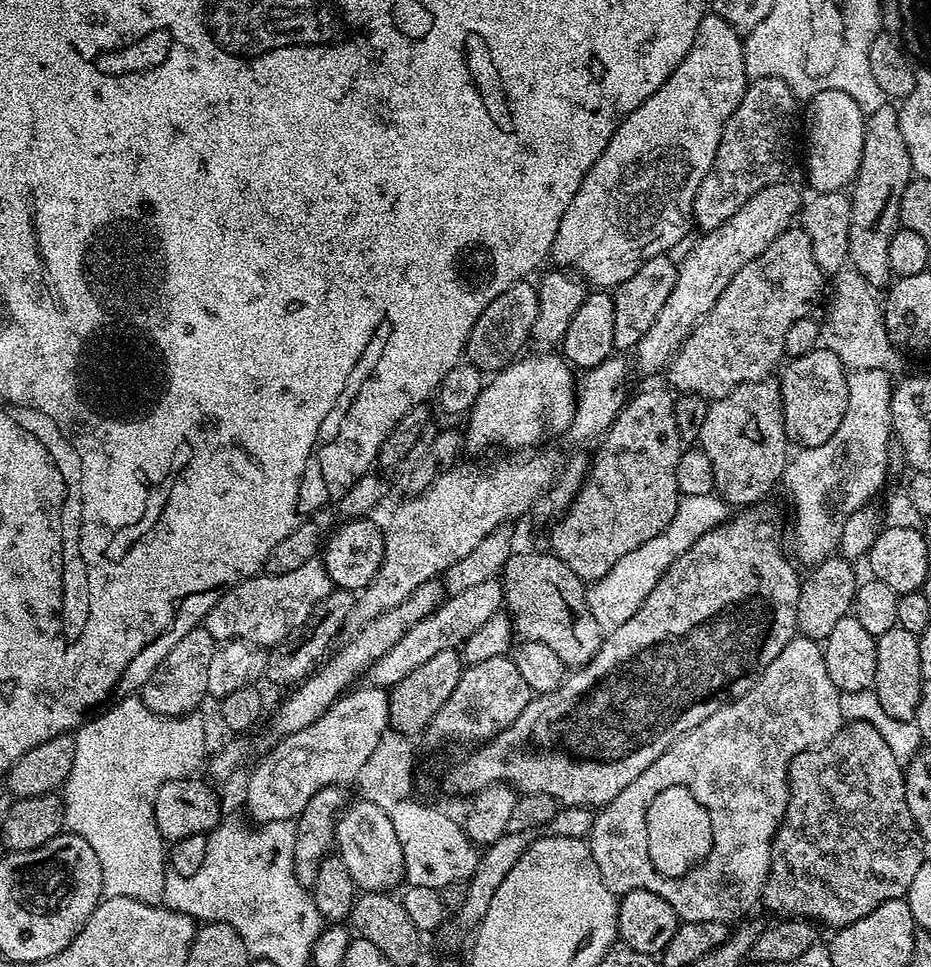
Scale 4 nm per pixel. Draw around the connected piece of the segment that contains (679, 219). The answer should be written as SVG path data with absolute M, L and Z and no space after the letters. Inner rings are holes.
M705 14L702 22L698 22L694 46L690 46L686 58L678 62L678 70L674 70L642 106L621 120L598 162L594 162L586 178L582 178L578 194L574 194L570 206L566 206L566 214L562 214L551 259L556 259L561 269L571 270L593 289L615 290L642 266L644 260L671 253L675 244L683 242L688 224L690 228L692 203L698 186L702 178L706 178L714 154L718 154L722 130L730 114L738 110L738 102L742 102L749 83L741 33L715 14Z

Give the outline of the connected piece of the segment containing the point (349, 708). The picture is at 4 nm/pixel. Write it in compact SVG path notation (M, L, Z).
M356 686L345 692L318 721L303 727L295 734L277 739L274 742L276 744L255 766L246 788L246 804L251 816L256 820L255 823L295 819L318 790L332 784L350 784L359 773L361 775L365 771L382 734L389 729L388 692L375 686L360 687Z

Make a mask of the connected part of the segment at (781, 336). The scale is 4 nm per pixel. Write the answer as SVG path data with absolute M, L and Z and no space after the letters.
M799 226L787 228L785 232L778 234L778 238L774 238L774 242L770 242L770 246L766 246L766 250L762 250L762 254L758 254L758 258L746 262L746 266L742 266L742 270L738 270L738 274L730 278L730 286L726 286L722 294L718 294L718 302L710 306L696 329L674 354L666 369L669 380L667 383L677 393L700 396L711 402L721 400L740 384L769 379L773 375L772 371L776 367L777 371L785 359L784 347L790 326L794 326L798 318L813 315L812 307L819 302L820 291L824 292L825 288L826 274L814 260L810 238Z

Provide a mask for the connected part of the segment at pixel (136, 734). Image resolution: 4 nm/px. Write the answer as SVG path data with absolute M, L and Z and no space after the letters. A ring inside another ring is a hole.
M136 694L117 699L104 711L85 719L75 729L74 766L70 766L68 781L62 789L64 827L86 838L94 854L98 854L98 866L102 866L104 896L117 895L116 884L124 884L124 888L118 892L122 898L159 905L166 871L166 842L158 834L152 803L162 785L171 780L189 779L195 773L192 771L200 763L205 763L204 720L200 714L159 716L147 708Z

